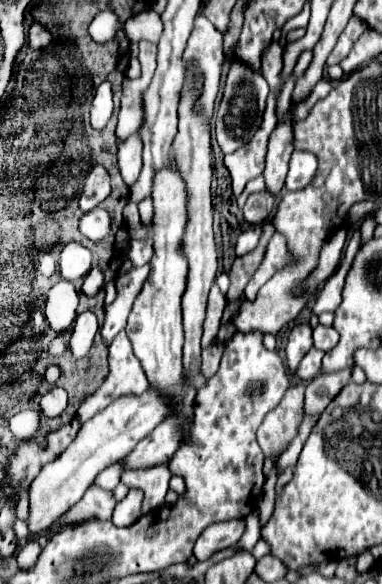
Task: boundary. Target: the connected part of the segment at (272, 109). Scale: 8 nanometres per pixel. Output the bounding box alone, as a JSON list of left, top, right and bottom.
[225,91,279,197]

